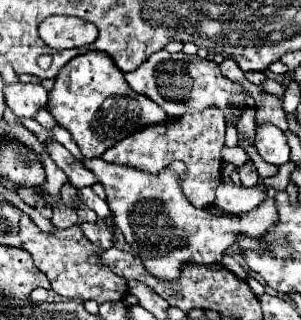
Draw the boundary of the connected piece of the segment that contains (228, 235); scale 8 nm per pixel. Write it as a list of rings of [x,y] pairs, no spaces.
[[[101,157],[85,159],[83,163],[105,187],[109,209],[115,215],[115,225],[123,231],[127,243],[131,245],[131,251],[145,259],[145,267],[157,275],[157,279],[177,279],[183,261],[203,265],[221,263],[221,255],[229,245],[237,241],[237,235],[263,235],[271,223],[277,221],[273,199],[265,199],[265,203],[245,215],[211,215],[207,209],[189,205],[185,195],[181,195],[181,187],[177,183],[177,175],[185,171],[181,163],[171,163],[169,171],[161,171],[161,175],[149,175],[131,167],[105,163]]]

